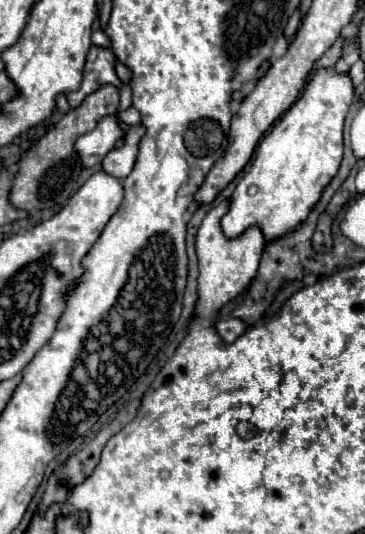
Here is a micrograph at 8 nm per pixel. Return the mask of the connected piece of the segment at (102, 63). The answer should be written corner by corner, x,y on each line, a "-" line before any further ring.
92,47
88,57
86,57
86,67
84,67
84,81
80,89
66,93
66,99
72,109
76,109
86,95
96,91
100,85
116,85
122,87
122,81
114,73
114,53
104,47

